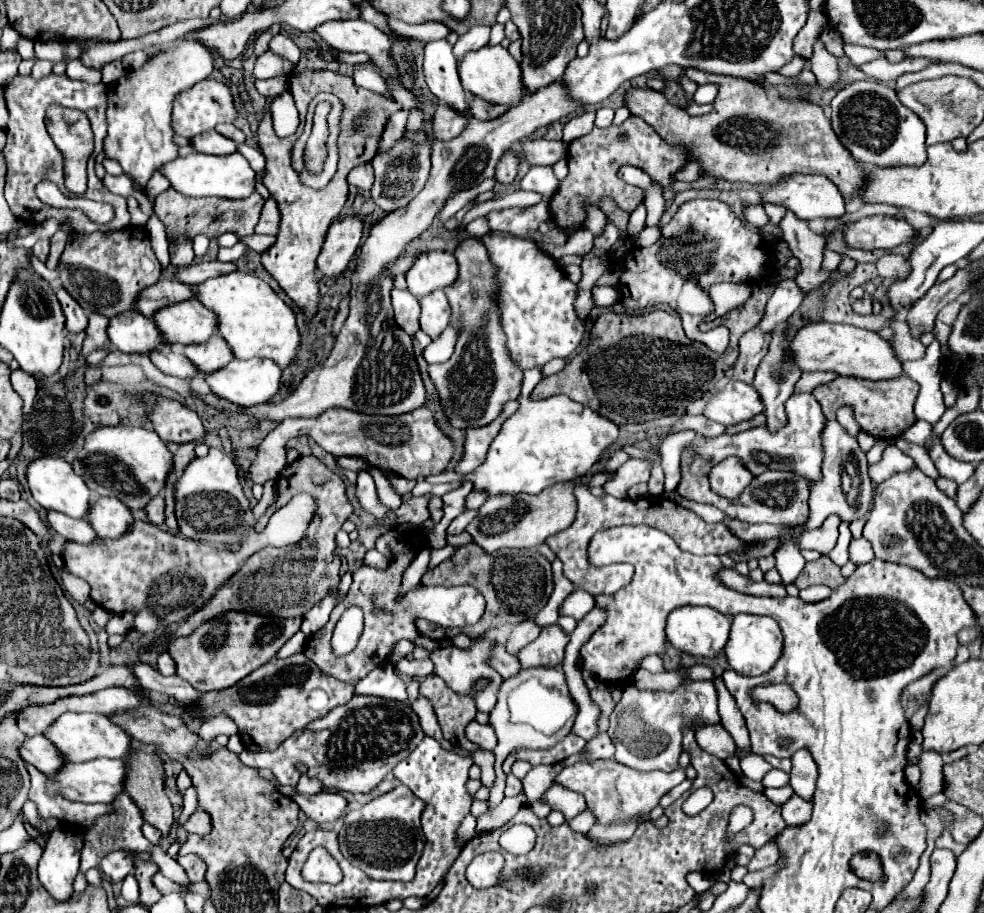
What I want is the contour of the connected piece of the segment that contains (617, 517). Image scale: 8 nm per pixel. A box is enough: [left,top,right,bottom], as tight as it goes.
[546,484,746,594]

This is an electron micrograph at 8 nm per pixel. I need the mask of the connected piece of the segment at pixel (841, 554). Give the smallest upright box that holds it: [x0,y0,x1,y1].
[830,522,852,566]

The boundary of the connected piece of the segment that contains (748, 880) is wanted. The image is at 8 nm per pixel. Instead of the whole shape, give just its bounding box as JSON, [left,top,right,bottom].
[744,856,784,888]

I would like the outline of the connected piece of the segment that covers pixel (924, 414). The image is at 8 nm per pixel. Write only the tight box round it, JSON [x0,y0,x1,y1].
[904,338,946,424]

